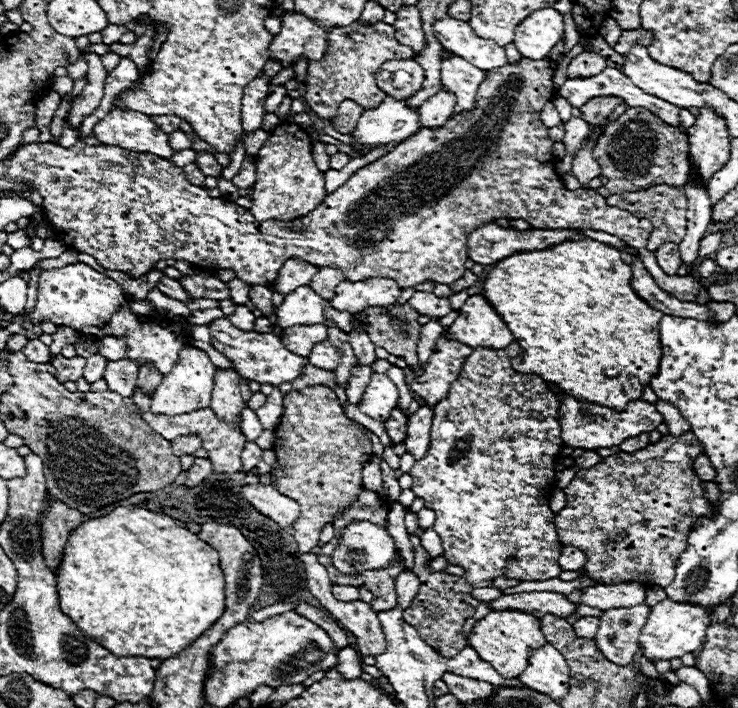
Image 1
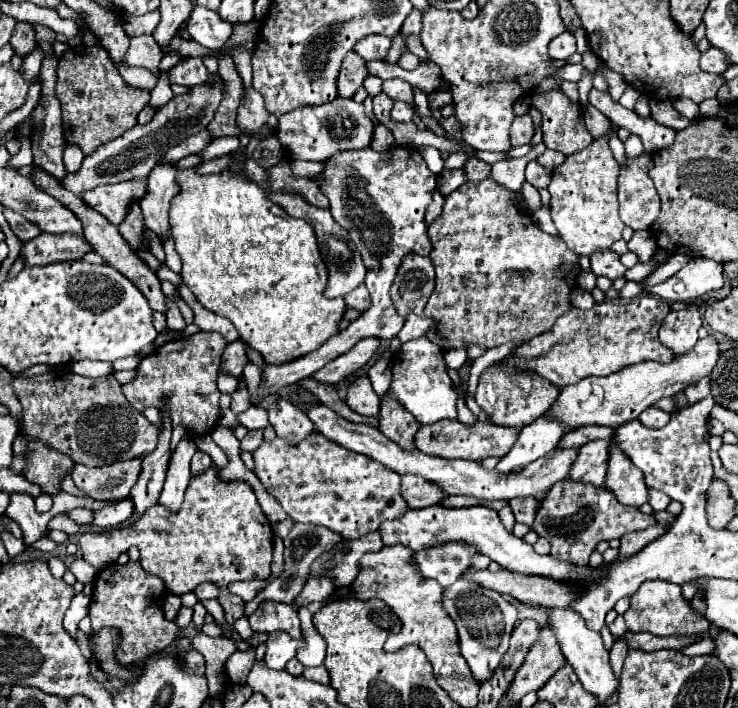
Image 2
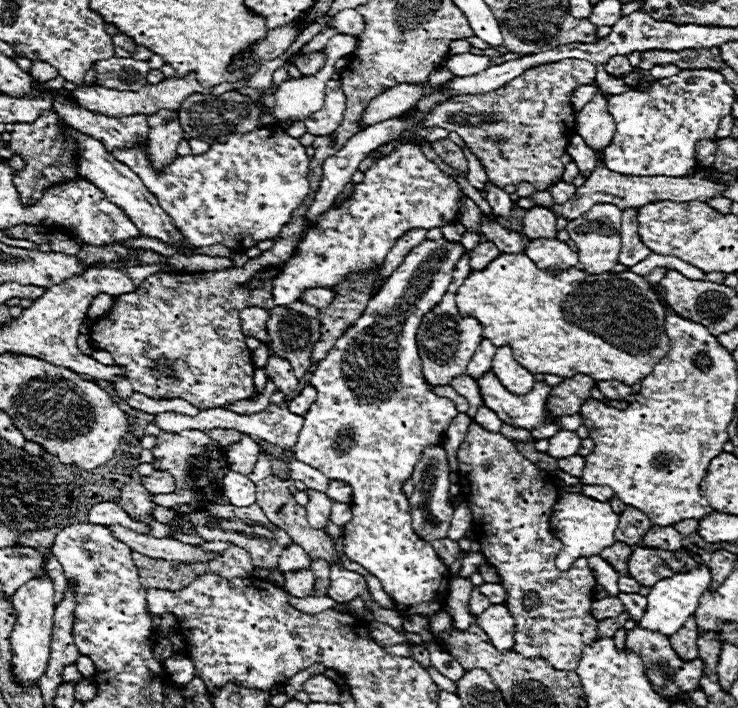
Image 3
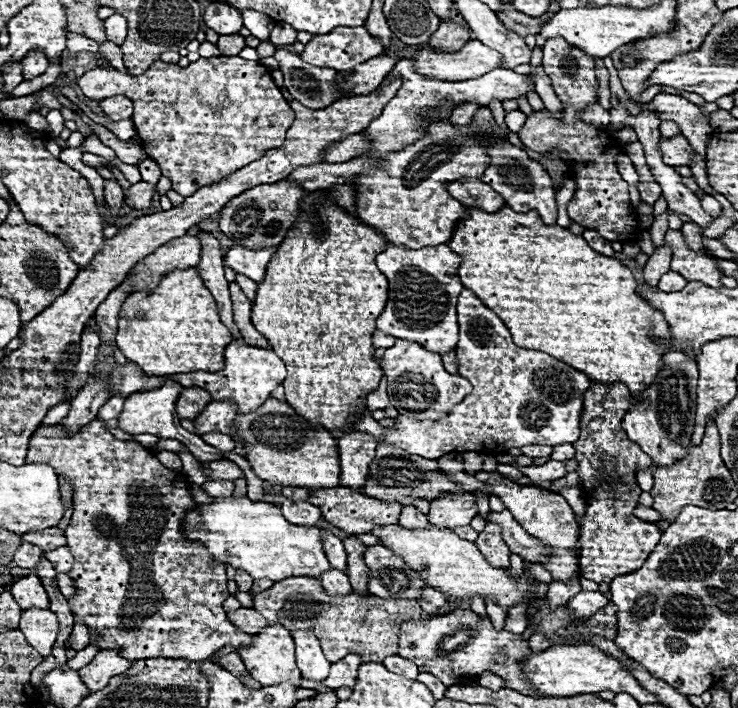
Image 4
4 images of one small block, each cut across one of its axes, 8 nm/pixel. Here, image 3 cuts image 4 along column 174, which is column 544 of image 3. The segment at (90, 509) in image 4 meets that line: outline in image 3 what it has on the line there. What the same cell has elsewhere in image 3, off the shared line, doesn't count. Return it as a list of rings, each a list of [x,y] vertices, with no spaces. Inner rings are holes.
[[[470,422],[468,434],[458,448],[458,466],[460,488],[474,516],[474,534],[478,534],[478,542],[482,546],[486,562],[496,568],[500,584],[508,592],[506,606],[516,618],[514,650],[522,652],[522,656],[542,656],[550,660],[550,664],[554,664],[554,668],[558,670],[576,670],[582,648],[596,640],[598,620],[590,616],[590,608],[594,602],[592,588],[596,586],[596,580],[587,558],[579,558],[566,572],[558,572],[554,564],[556,554],[562,546],[560,540],[556,540],[550,532],[550,512],[558,502],[558,486],[544,470],[526,460],[508,438],[498,432],[488,432],[476,422]]]

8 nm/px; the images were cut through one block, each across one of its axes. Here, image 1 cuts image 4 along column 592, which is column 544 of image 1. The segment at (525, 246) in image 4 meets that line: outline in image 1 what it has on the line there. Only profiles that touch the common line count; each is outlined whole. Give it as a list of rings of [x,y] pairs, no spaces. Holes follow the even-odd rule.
[[[596,240],[564,242],[538,252],[516,252],[500,260],[484,280],[484,292],[494,310],[506,320],[522,348],[512,368],[522,374],[538,374],[562,392],[622,412],[628,402],[640,400],[644,386],[658,374],[662,344],[658,334],[660,310],[648,306],[632,288],[632,270],[622,262],[620,252]]]

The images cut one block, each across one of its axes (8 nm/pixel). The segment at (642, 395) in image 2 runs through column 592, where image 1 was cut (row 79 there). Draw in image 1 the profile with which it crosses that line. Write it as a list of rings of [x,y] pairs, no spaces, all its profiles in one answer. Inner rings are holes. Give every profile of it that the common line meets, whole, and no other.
[[[390,60],[384,62],[382,68],[376,74],[376,82],[386,92],[386,96],[392,96],[396,100],[406,100],[422,88],[424,82],[424,70],[416,60]]]

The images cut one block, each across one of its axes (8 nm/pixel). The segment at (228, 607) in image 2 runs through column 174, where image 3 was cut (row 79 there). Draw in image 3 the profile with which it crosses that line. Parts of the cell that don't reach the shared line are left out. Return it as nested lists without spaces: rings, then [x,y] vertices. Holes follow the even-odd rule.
[[[566,58],[542,64],[522,72],[494,92],[458,96],[440,104],[422,126],[440,126],[458,132],[466,148],[474,152],[484,166],[488,178],[500,188],[530,182],[536,190],[550,190],[562,180],[564,164],[560,162],[560,156],[576,134],[576,112],[570,102],[572,92],[578,86],[594,84],[594,76],[596,66],[586,64],[586,60]]]

